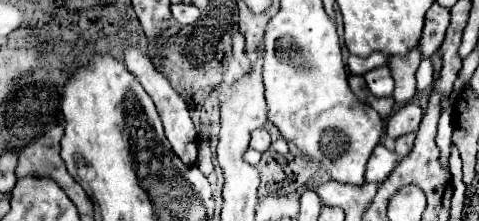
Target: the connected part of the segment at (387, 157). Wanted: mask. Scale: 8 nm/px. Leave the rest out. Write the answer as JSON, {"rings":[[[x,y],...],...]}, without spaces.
{"rings":[[[377,144],[369,162],[367,162],[367,172],[365,172],[365,180],[367,182],[383,182],[391,170],[397,166],[399,158],[393,150],[387,150],[383,144]]]}

